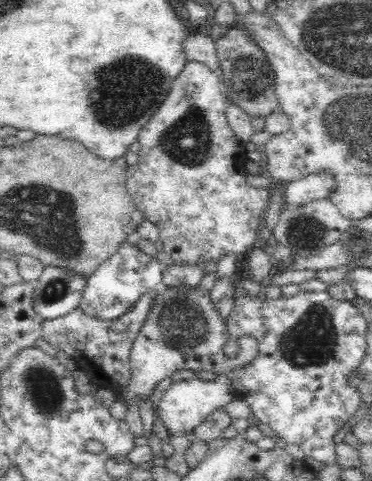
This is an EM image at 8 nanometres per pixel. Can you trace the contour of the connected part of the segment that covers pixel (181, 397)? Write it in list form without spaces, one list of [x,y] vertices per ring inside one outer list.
[[[225,373],[218,374],[213,381],[193,377],[189,380],[174,382],[170,386],[162,400],[156,405],[159,409],[158,415],[164,422],[164,427],[168,429],[170,437],[192,438],[194,429],[206,419],[211,411],[224,408],[235,399],[229,376]]]

